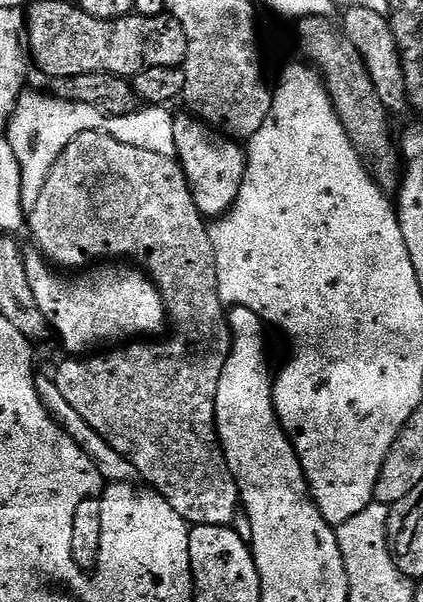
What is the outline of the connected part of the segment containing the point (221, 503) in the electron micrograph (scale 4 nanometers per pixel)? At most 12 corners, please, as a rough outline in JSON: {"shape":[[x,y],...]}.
{"shape":[[77,134],[29,210],[60,269],[126,258],[171,337],[53,372],[188,525],[234,525],[233,337],[175,156]]}

